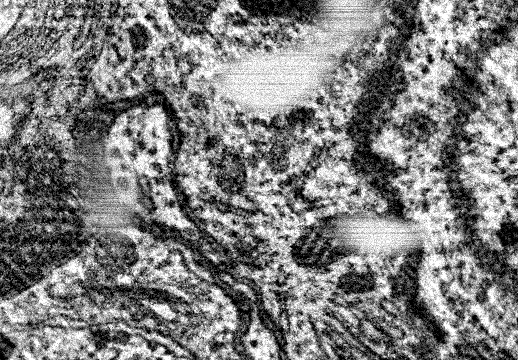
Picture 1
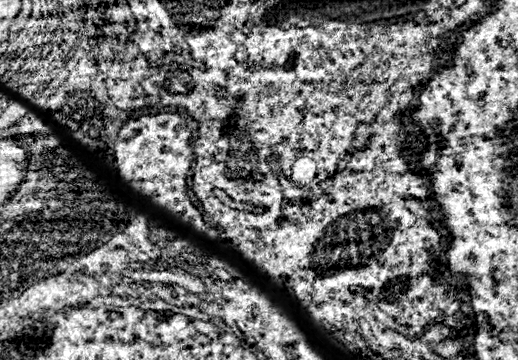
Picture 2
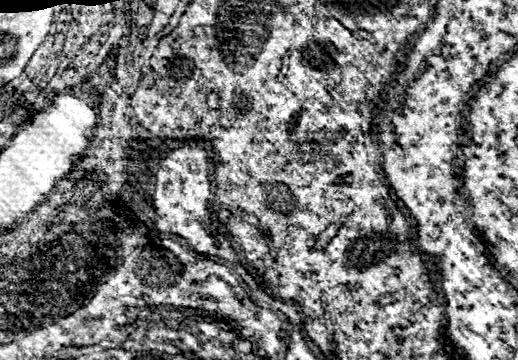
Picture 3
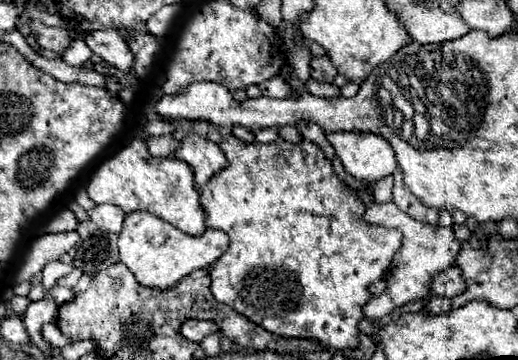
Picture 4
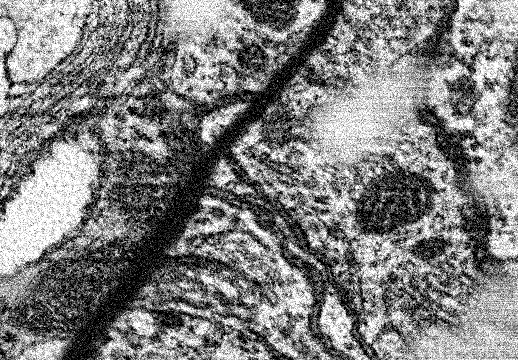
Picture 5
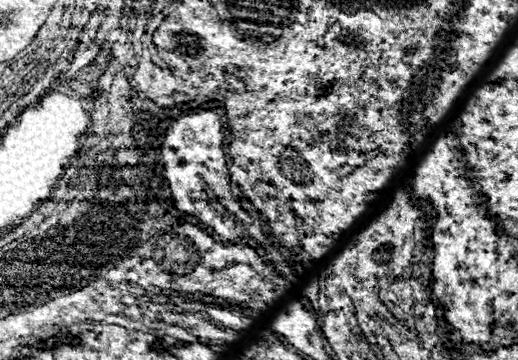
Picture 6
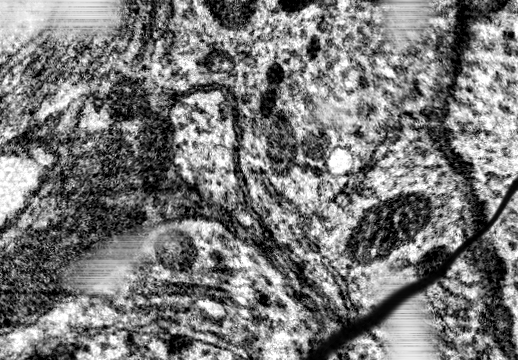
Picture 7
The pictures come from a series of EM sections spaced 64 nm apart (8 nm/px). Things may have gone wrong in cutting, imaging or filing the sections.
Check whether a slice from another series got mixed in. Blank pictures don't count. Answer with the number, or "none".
4

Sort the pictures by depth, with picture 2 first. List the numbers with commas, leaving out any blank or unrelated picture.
2, 7, 5, 1, 6, 3

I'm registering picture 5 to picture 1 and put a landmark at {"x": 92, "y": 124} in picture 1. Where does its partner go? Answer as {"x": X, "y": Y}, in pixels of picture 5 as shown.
{"x": 185, "y": 138}

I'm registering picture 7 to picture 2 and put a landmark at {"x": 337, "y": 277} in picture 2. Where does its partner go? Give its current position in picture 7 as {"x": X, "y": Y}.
{"x": 382, "y": 257}

